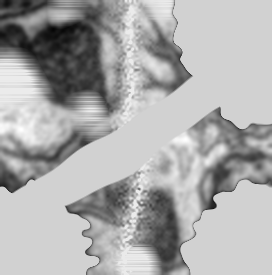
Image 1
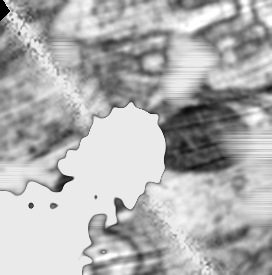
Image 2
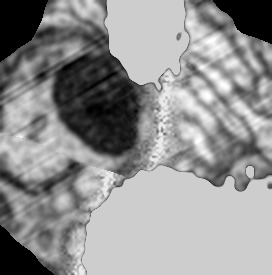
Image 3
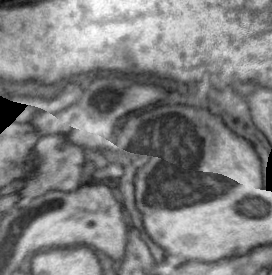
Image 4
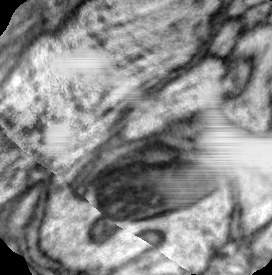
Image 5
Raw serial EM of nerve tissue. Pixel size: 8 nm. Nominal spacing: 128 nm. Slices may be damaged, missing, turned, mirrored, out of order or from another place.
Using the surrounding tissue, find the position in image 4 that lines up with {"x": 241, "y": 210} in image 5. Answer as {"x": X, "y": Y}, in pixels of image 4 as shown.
{"x": 138, "y": 247}

